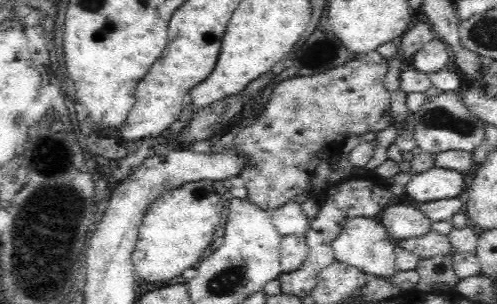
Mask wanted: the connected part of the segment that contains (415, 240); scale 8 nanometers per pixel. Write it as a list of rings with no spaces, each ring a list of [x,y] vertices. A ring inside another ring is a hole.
[[[430,230],[422,237],[409,237],[396,242],[396,245],[416,254],[420,259],[433,258],[437,255],[454,254],[451,241],[447,235]]]

